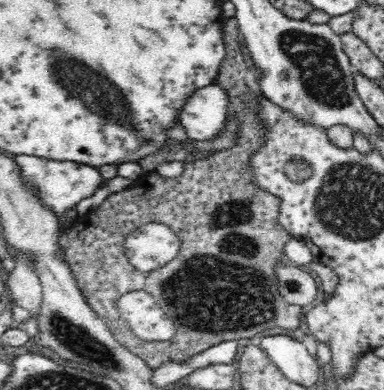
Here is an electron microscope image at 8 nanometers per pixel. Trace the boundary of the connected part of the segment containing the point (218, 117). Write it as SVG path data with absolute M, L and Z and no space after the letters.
M216 84L192 91L184 107L176 113L176 123L186 132L189 141L204 141L218 135L228 123L226 90Z

